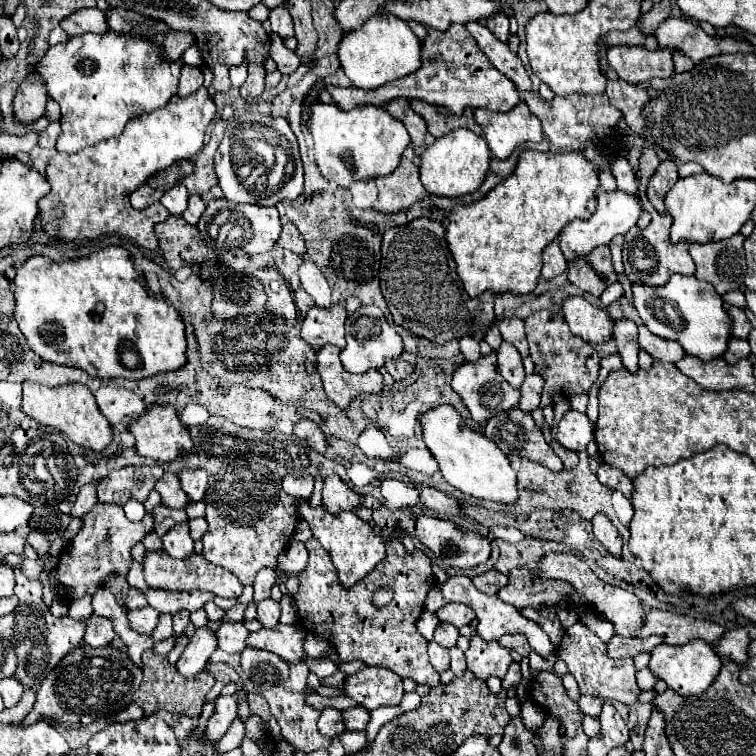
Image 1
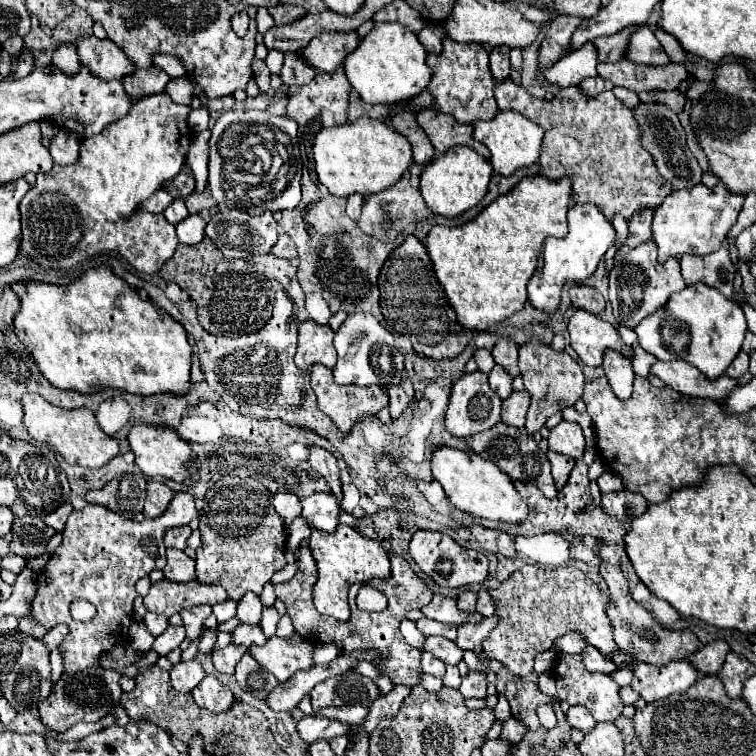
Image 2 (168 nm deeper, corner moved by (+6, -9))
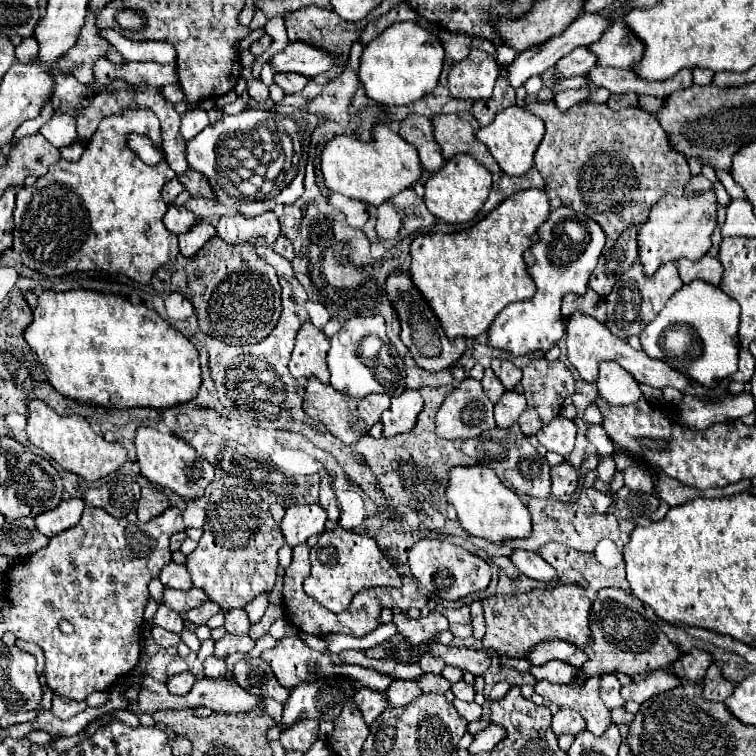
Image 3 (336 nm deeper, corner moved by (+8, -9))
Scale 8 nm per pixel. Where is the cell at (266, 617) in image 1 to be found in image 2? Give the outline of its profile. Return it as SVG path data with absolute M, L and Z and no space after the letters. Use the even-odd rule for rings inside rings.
M236 626L234 634L232 634L232 644L234 646L244 646L246 652L250 650L250 646L262 646L266 642L266 636L262 632L260 626Z

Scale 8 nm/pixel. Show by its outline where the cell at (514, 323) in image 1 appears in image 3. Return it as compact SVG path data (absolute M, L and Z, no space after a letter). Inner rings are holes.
M494 358L492 360L492 370L500 378L500 382L504 384L506 390L512 390L520 382L520 378L522 378L522 370L518 366L514 366L510 360Z

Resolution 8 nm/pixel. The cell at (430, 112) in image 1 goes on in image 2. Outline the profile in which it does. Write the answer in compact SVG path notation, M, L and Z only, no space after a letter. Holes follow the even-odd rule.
M434 108L420 110L418 124L424 128L424 132L428 134L428 138L432 140L438 152L446 152L452 146L468 146L468 148L474 148L478 154L482 154L486 160L490 158L488 148L484 144L478 144L472 138L472 132L474 132L472 124L458 124L454 116L438 114L438 110Z

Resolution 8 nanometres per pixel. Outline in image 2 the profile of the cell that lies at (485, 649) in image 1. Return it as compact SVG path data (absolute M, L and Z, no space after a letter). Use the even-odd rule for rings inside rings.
M470 672L462 678L462 684L458 688L464 698L484 698L486 696L486 674Z

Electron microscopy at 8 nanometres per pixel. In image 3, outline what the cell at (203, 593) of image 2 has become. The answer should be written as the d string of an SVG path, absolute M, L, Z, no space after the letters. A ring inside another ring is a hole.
M164 588L164 594L162 594L162 604L176 610L176 612L186 612L190 608L196 608L196 606L202 606L204 602L208 602L210 598L202 592L202 590L196 590L196 588L190 588L190 590L168 590Z

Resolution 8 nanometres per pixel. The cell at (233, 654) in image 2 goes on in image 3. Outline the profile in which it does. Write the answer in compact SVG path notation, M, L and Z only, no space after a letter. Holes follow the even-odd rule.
M210 656L206 662L204 662L204 674L208 678L222 678L226 672L226 660L224 658L216 658L216 656Z

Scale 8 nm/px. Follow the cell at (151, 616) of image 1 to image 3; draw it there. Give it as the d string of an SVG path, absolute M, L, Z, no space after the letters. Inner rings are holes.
M158 606L156 614L154 614L154 626L160 626L160 628L166 628L170 632L182 632L184 630L184 618L182 614L170 610L168 606Z

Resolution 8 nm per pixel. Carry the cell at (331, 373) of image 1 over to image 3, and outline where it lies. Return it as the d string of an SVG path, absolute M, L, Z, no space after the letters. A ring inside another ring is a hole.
M310 378L306 384L306 396L304 396L304 410L312 416L324 422L324 426L344 444L356 442L360 436L368 434L370 428L380 420L380 414L388 410L390 396L388 394L368 394L368 398L348 398L334 390L330 384L322 384L318 378Z

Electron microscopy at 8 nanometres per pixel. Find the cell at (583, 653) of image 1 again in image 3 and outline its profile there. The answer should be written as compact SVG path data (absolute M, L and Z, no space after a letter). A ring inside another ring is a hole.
M544 680L535 684L534 691L560 708L578 710L586 720L586 728L598 736L614 724L610 710L600 700L600 680L586 680L582 686L552 686Z

